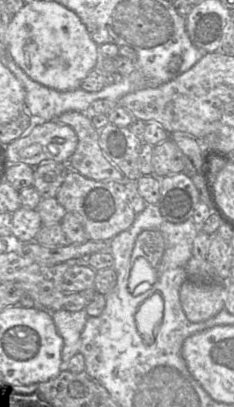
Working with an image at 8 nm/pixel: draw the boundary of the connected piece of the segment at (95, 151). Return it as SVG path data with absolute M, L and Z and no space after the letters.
M69 111L61 114L54 121L70 126L77 134L76 150L67 161L71 170L95 181L124 181L126 179L123 173L103 154L99 145L99 130L93 126L91 118L82 112Z

